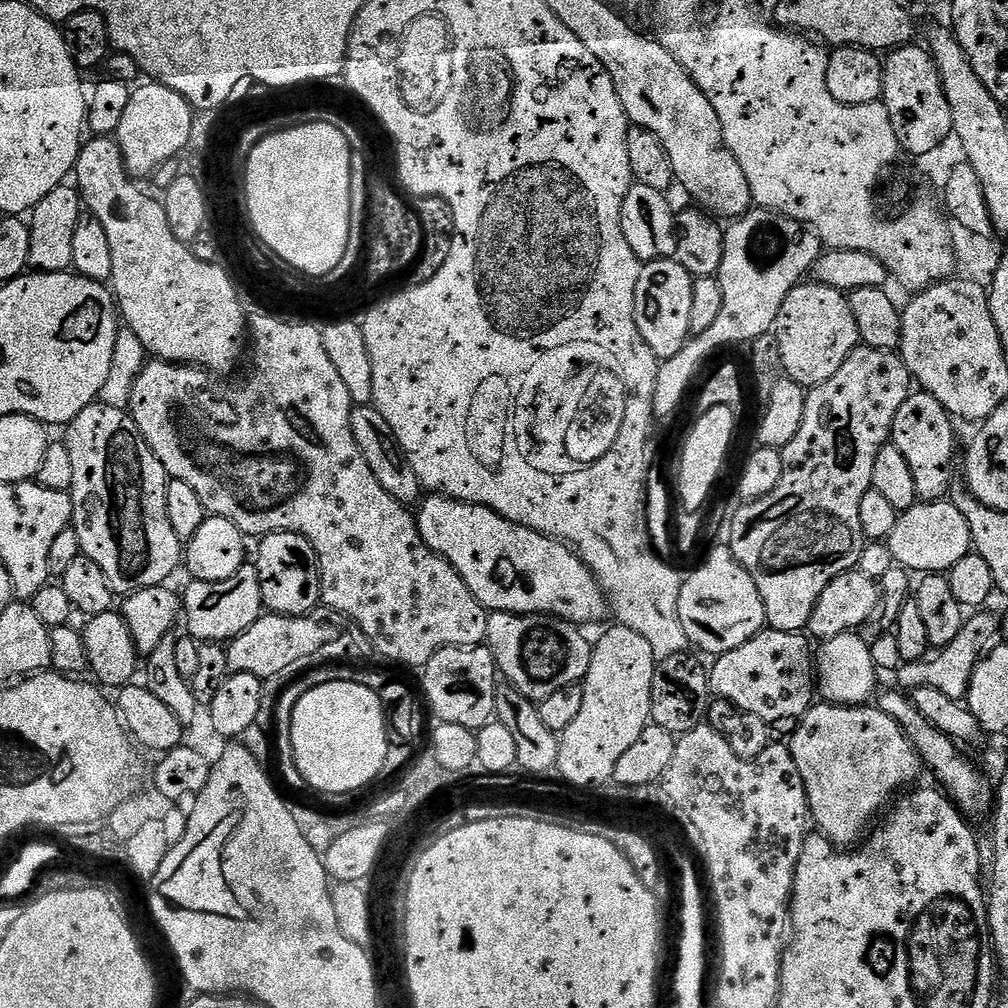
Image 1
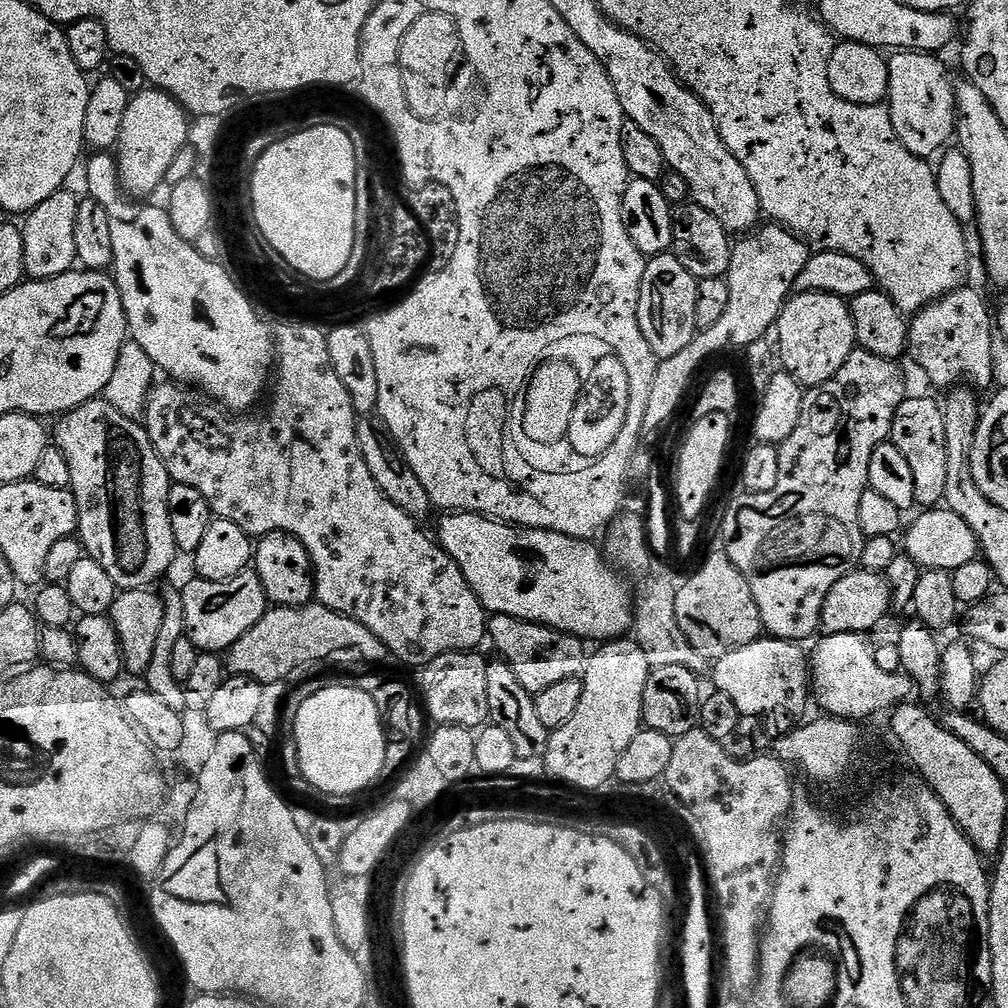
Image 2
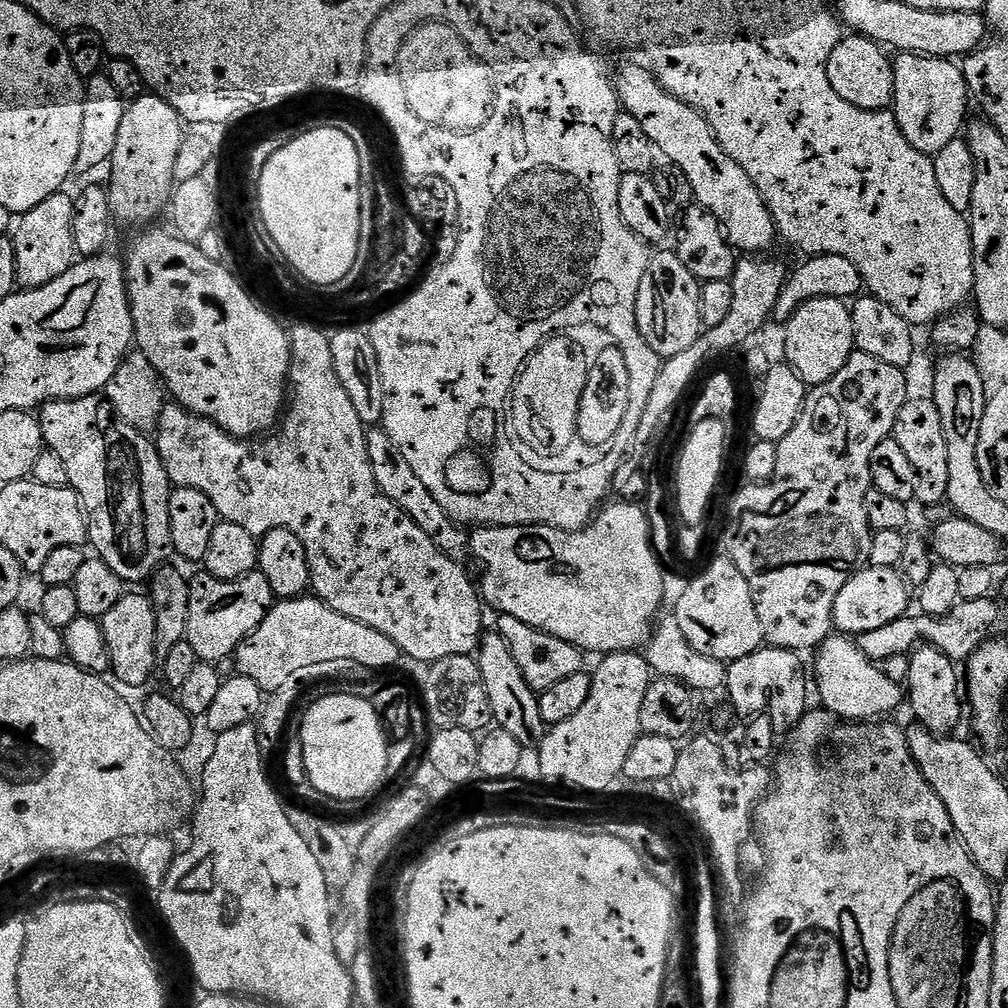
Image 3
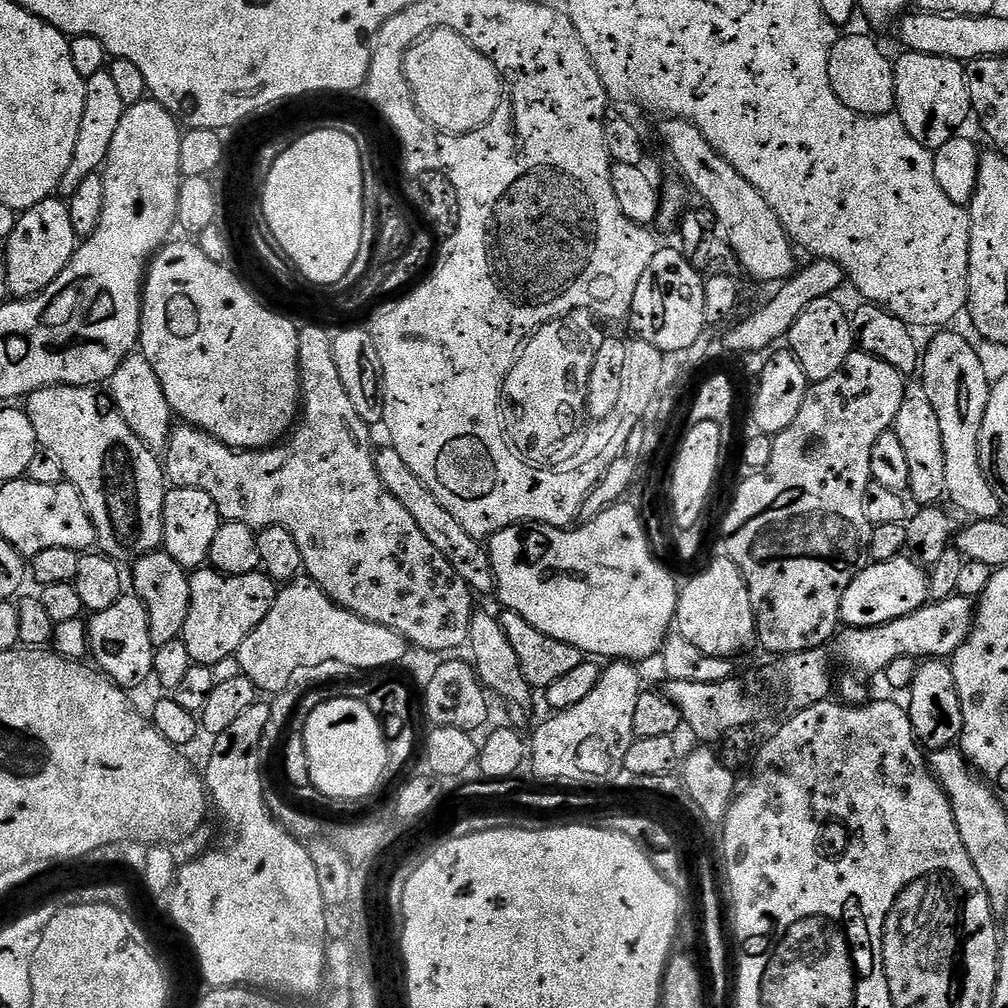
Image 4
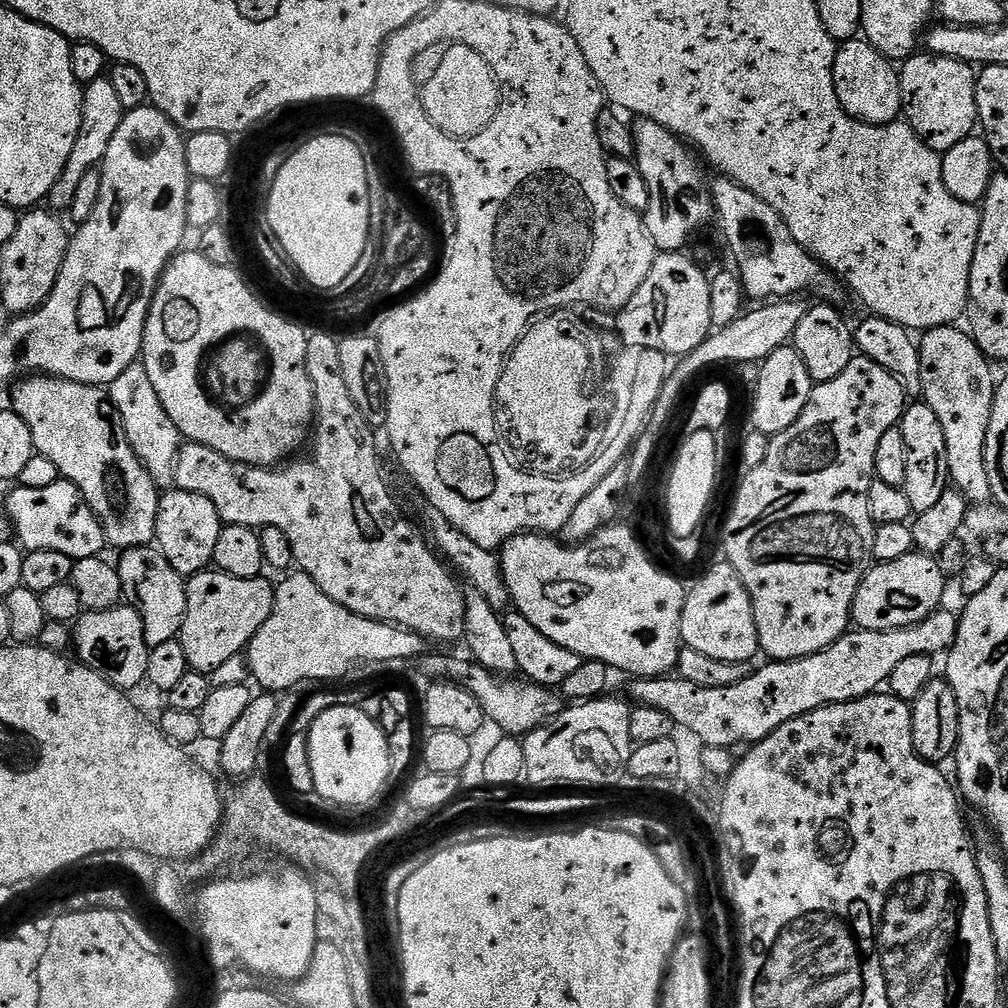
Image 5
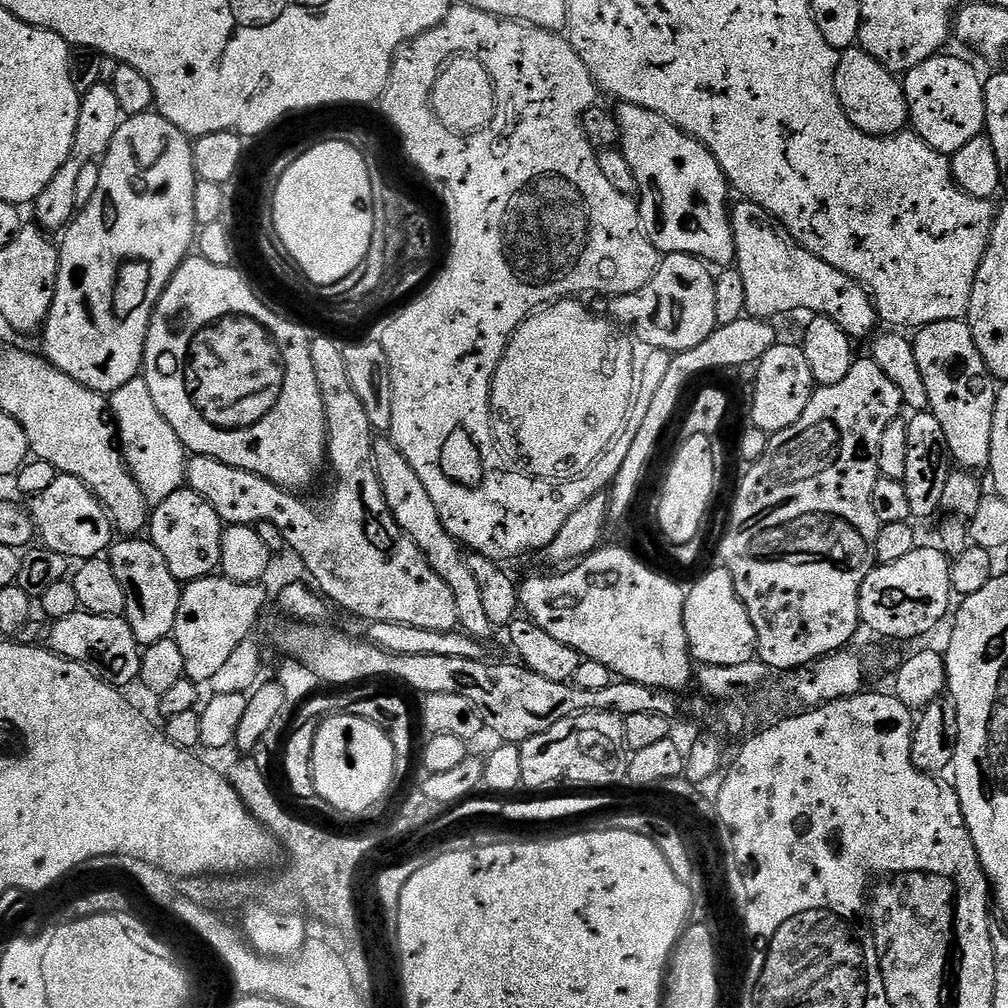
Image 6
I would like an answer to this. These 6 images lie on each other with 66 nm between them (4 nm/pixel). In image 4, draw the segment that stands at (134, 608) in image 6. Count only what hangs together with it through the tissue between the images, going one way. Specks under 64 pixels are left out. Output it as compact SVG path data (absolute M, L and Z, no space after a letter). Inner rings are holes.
M157 550L138 558L131 565L131 591L146 606L150 618L150 638L157 648L166 642L181 639L186 626L186 614L190 610L190 576L185 568L178 566L174 558L163 550Z

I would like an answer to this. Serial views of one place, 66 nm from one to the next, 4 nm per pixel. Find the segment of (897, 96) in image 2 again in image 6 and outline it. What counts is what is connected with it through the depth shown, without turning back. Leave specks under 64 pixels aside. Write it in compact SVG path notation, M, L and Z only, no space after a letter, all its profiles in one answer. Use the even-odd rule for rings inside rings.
M937 54L926 62L914 66L903 77L904 93L908 103L911 127L916 135L934 150L946 157L966 146L971 139L985 131L986 102L984 80L960 56Z

